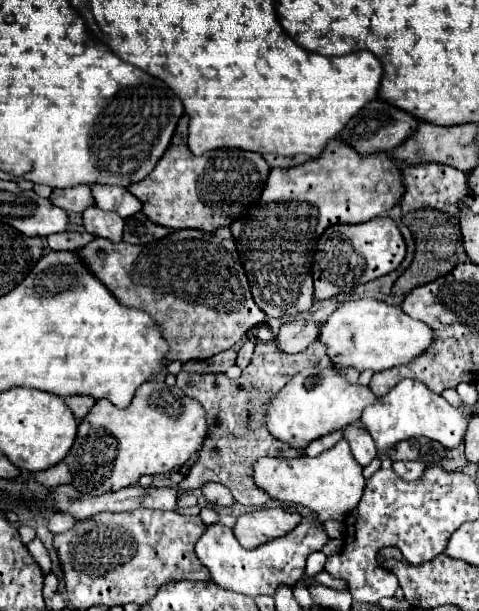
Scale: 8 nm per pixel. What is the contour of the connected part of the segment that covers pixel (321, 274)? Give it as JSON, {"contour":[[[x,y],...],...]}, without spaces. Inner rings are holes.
{"contour":[[[378,216],[362,224],[334,224],[318,240],[312,276],[316,300],[326,300],[350,292],[360,284],[396,270],[406,256],[406,242],[390,216]]]}

